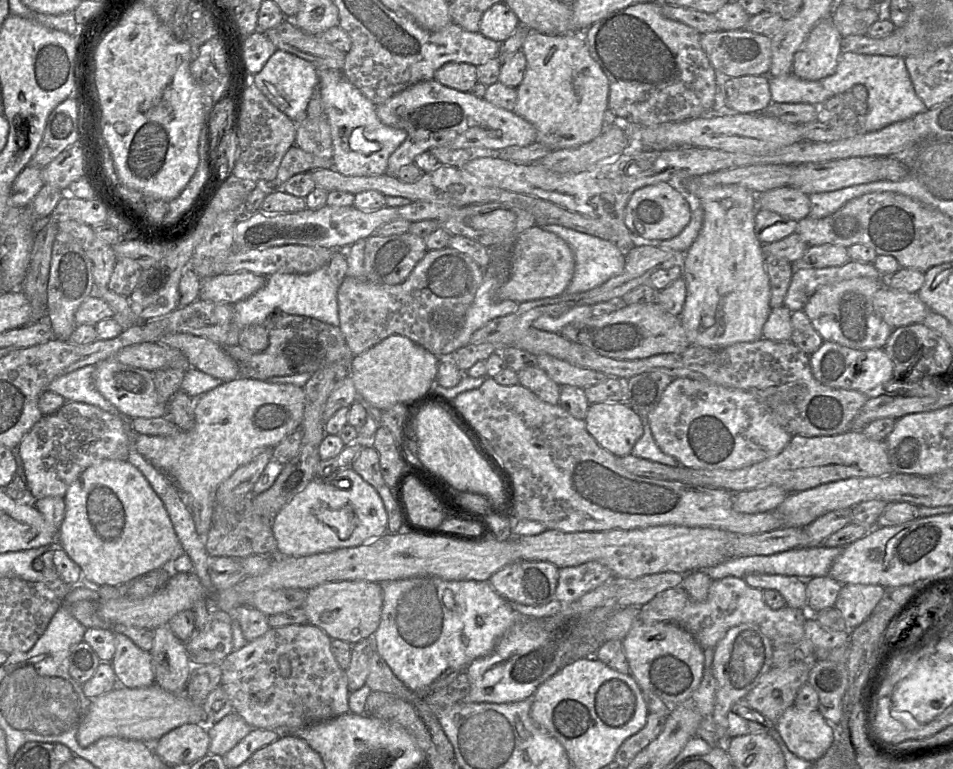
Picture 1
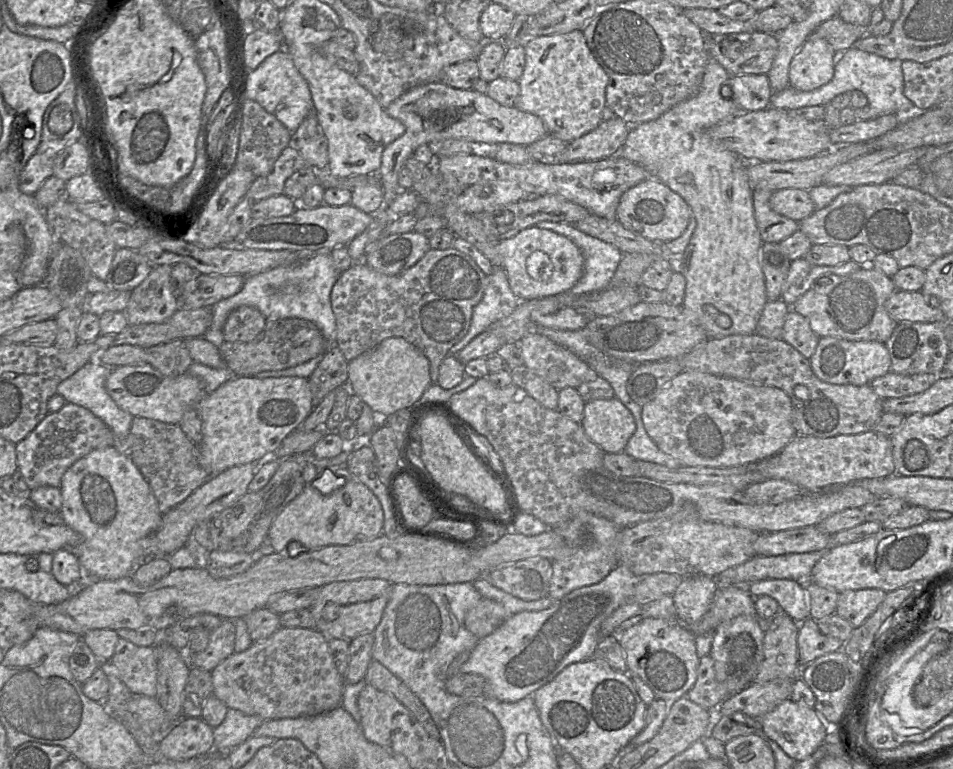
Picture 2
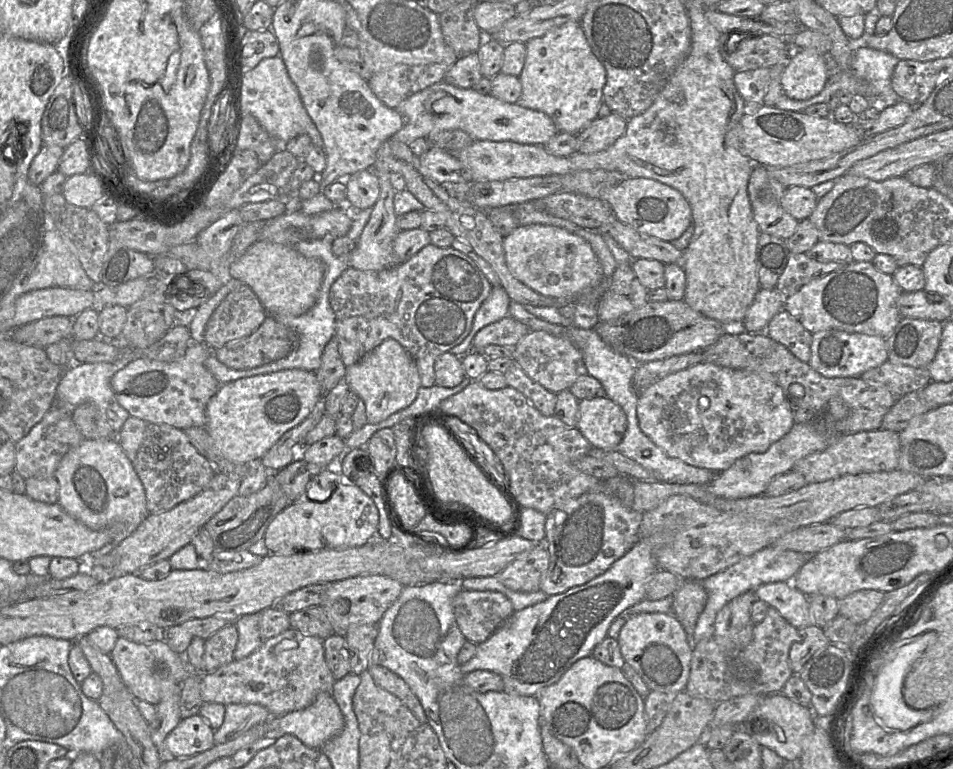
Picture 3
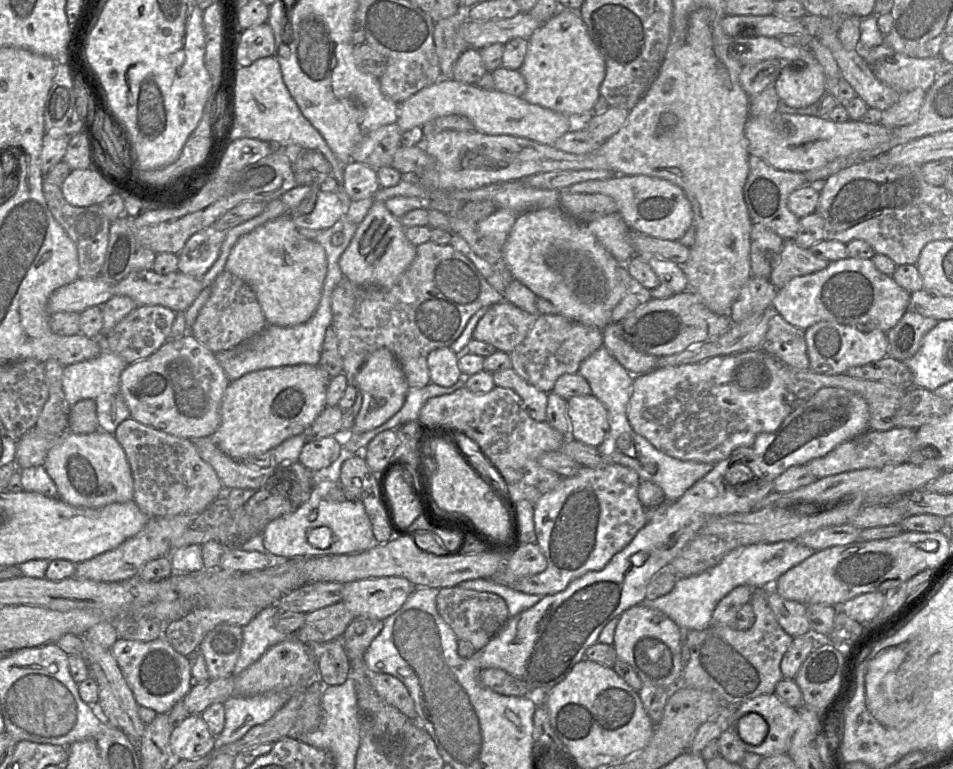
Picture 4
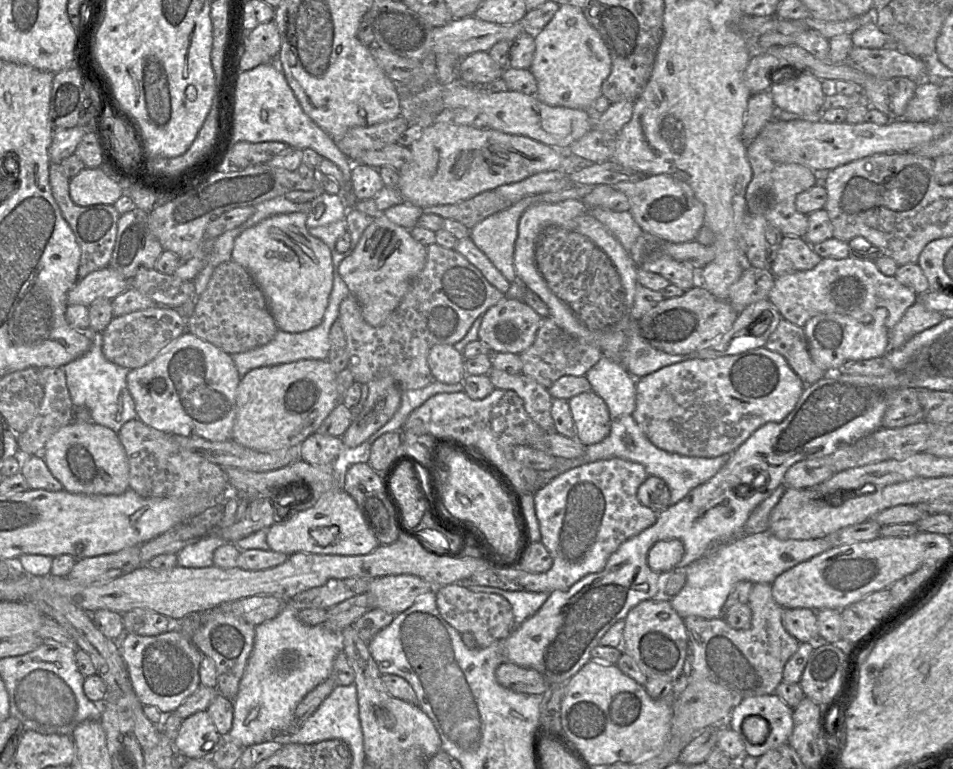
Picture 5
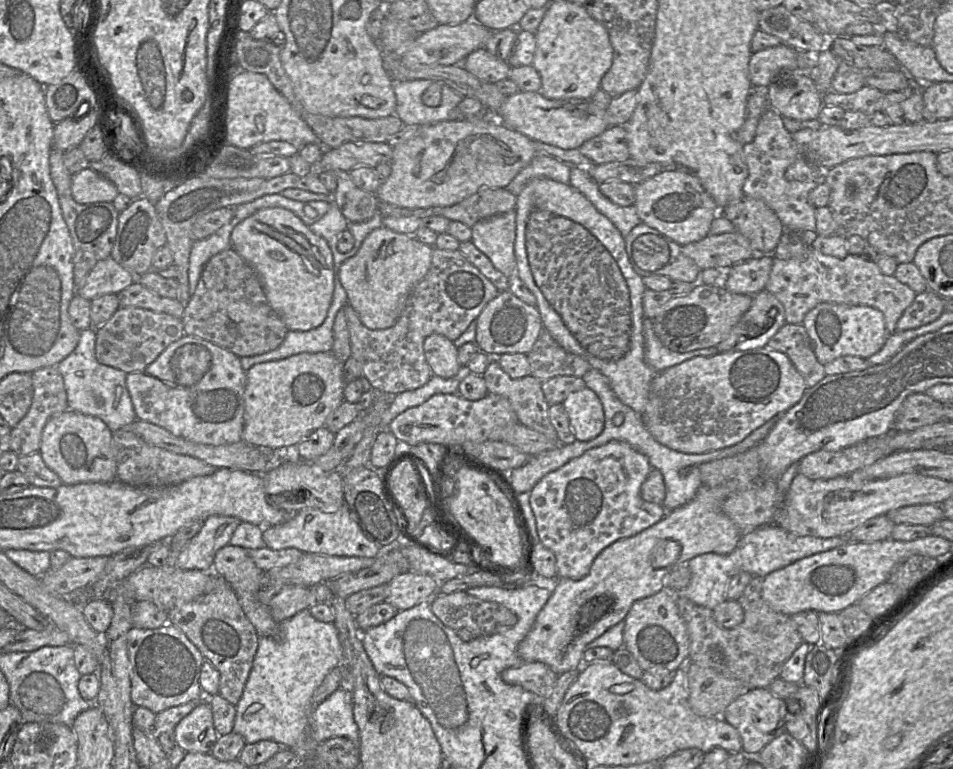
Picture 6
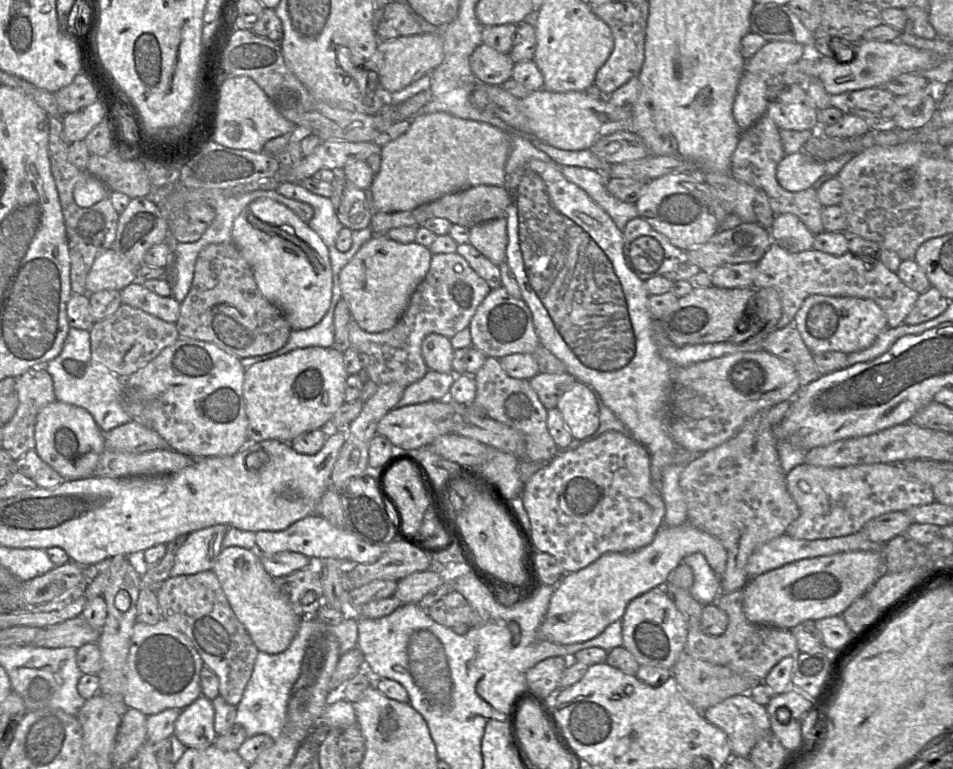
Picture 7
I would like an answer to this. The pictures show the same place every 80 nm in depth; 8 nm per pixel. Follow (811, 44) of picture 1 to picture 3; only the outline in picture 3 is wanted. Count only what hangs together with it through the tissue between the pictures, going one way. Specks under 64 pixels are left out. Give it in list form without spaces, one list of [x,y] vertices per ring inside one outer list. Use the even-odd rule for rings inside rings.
[[[794,49],[781,75],[783,94],[794,100],[818,95],[830,77],[828,59],[815,49]]]

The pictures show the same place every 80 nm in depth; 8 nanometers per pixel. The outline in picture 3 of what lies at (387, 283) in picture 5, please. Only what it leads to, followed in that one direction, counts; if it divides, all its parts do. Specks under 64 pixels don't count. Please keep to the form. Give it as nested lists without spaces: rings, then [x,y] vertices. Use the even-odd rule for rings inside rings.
[[[378,171],[375,173],[379,178],[380,195],[372,208],[371,216],[360,238],[354,243],[354,247],[349,253],[349,267],[363,271],[380,271],[400,265],[392,248],[393,240],[399,232],[393,204],[396,190],[390,182],[389,172]]]

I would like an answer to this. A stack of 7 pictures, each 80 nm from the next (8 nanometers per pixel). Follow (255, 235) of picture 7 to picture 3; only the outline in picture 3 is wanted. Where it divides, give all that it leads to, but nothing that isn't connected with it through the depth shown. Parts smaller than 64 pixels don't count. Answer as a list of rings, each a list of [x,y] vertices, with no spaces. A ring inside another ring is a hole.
[[[257,240],[227,268],[227,277],[251,288],[268,315],[300,316],[316,302],[324,277],[325,266],[318,258],[305,257],[293,246]]]

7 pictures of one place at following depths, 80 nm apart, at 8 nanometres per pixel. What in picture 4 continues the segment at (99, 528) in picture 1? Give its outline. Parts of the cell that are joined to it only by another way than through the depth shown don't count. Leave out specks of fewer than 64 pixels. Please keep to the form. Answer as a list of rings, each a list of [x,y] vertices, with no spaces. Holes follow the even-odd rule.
[[[105,430],[90,434],[75,434],[70,431],[60,434],[59,443],[47,454],[44,468],[56,484],[58,497],[71,506],[99,508],[134,499],[134,480],[125,451],[114,435]]]

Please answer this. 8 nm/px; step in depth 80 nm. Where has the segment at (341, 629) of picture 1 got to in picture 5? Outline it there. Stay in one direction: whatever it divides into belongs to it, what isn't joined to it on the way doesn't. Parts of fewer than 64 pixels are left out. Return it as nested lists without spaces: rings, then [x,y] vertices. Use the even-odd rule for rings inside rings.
[[[399,574],[372,579],[366,593],[371,598],[371,608],[380,608],[389,614],[397,615],[410,608],[420,595],[433,589],[435,587],[432,584],[418,576]]]

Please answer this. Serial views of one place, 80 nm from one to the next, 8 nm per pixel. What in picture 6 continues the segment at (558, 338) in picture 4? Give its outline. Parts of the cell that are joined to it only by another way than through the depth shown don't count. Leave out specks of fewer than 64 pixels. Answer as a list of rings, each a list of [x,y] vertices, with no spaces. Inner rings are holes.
[[[543,325],[527,357],[530,364],[530,376],[542,382],[555,376],[582,378],[591,369],[587,360],[561,347]]]

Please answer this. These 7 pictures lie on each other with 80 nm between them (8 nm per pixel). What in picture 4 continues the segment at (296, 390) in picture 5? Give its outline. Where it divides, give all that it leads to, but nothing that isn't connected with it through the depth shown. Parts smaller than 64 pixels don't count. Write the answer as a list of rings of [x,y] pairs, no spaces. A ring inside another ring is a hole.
[[[297,364],[253,371],[231,381],[222,398],[221,423],[213,436],[214,442],[232,459],[244,460],[268,451],[291,436],[306,433],[326,407],[326,389],[330,379],[319,365]]]

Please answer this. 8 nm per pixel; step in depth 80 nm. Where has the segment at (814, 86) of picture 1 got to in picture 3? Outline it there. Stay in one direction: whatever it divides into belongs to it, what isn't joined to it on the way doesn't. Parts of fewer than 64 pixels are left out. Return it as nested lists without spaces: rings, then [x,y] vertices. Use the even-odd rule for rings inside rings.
[[[857,43],[855,44],[854,57],[850,71],[837,70],[833,72],[825,88],[818,95],[808,100],[794,100],[782,94],[773,107],[793,112],[803,112],[810,106],[829,103],[833,95],[842,89],[852,92],[853,95],[863,95],[869,99],[873,105],[878,105],[879,107],[892,106],[900,100],[900,97],[893,90],[891,83],[894,69],[899,61],[898,58],[889,53],[872,49],[863,43]]]

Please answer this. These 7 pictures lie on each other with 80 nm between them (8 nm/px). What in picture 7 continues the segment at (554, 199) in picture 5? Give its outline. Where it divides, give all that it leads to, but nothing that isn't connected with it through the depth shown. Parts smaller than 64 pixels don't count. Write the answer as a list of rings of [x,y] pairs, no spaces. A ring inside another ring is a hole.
[[[501,217],[470,228],[470,240],[478,251],[492,263],[499,265],[506,260],[507,220]]]

